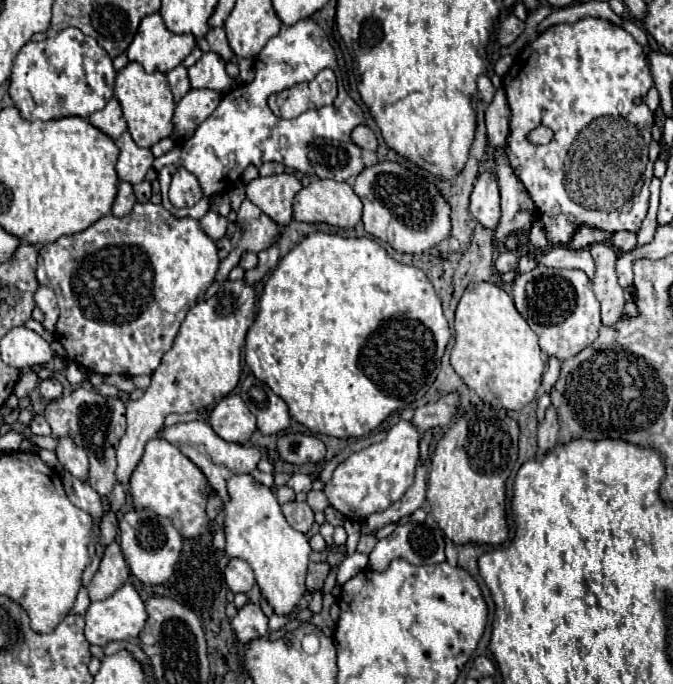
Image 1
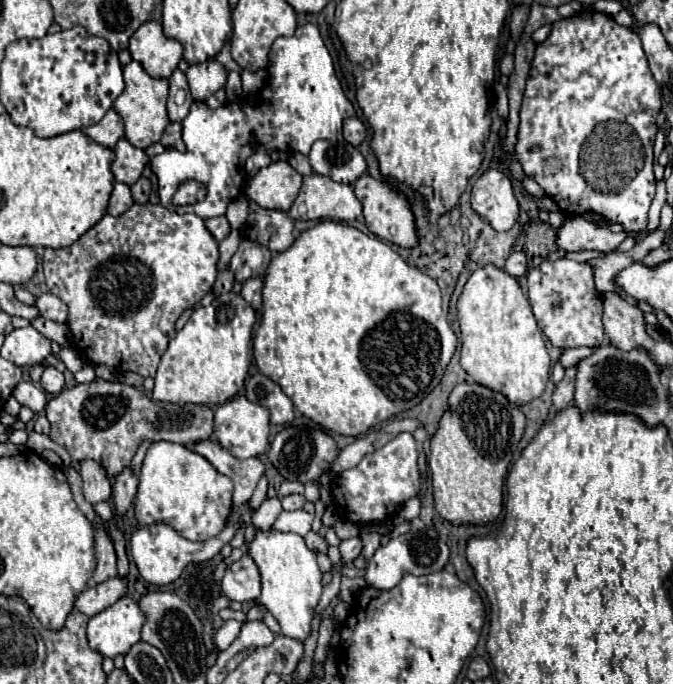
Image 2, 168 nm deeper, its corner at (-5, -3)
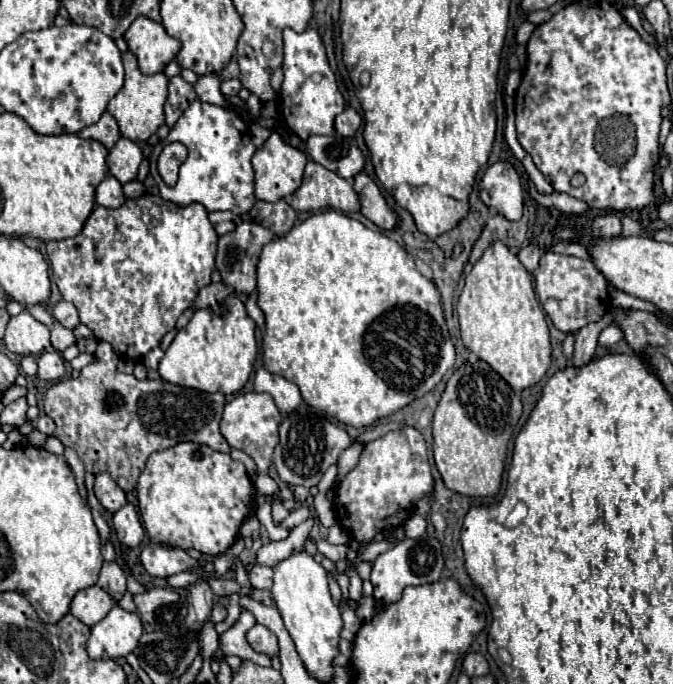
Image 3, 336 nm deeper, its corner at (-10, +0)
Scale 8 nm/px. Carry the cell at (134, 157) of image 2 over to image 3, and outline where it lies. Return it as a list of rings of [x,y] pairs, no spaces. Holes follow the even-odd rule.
[[[121,138],[109,150],[107,168],[109,168],[111,176],[115,176],[121,184],[125,184],[125,182],[131,182],[131,180],[137,178],[137,170],[139,170],[141,160],[143,160],[141,148],[135,142]]]

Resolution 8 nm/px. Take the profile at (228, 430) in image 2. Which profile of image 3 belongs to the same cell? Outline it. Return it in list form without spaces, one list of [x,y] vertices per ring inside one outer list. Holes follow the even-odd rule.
[[[247,392],[247,394],[233,396],[225,404],[225,412],[223,412],[223,420],[221,420],[221,434],[225,436],[229,446],[243,450],[245,454],[249,454],[255,460],[257,470],[259,470],[255,488],[259,494],[267,494],[267,496],[273,496],[273,492],[277,492],[277,484],[273,478],[269,478],[267,468],[273,460],[273,450],[279,444],[279,422],[281,422],[281,414],[279,414],[275,402],[271,400],[271,396],[259,394],[259,392]]]

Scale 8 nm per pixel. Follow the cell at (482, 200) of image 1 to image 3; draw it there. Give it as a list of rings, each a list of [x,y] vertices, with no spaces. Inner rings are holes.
[[[509,162],[491,164],[479,182],[479,198],[507,220],[519,220],[523,212],[523,186],[517,170]]]

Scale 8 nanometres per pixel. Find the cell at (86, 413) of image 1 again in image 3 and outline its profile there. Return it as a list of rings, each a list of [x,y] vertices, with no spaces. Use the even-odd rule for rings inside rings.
[[[99,342],[95,362],[85,366],[79,378],[57,380],[45,394],[43,408],[55,420],[55,436],[79,454],[87,472],[109,472],[125,492],[131,492],[153,452],[183,440],[207,444],[217,452],[231,450],[219,432],[225,394],[191,390],[165,380],[137,380],[133,374],[119,372],[117,362],[113,348]]]

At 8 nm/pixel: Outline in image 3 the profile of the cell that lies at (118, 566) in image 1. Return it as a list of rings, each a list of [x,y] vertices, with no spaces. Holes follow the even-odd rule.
[[[91,586],[91,588],[85,588],[75,594],[75,598],[71,602],[71,614],[91,628],[113,606],[115,606],[115,600],[105,590],[101,590],[99,586]]]

